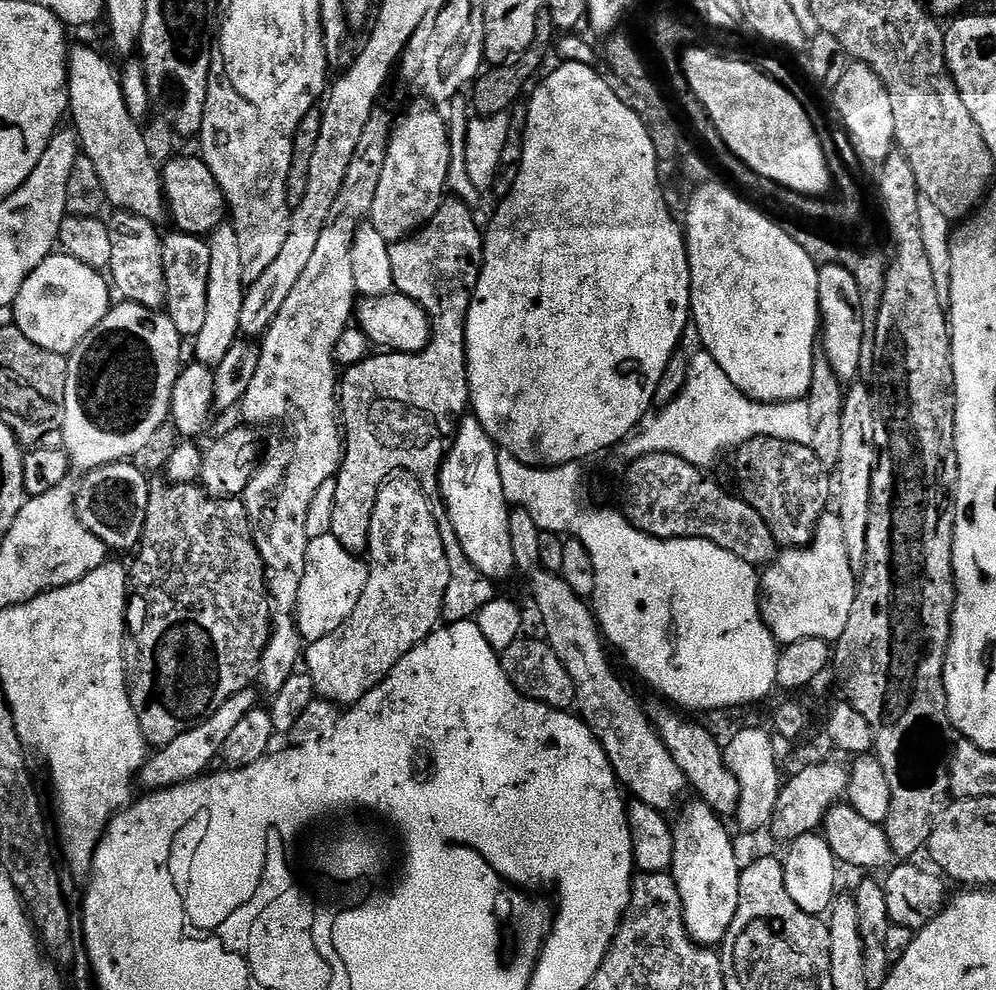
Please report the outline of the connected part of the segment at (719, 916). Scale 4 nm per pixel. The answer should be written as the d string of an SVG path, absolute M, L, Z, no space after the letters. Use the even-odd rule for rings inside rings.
M685 803L679 809L680 817L674 820L674 856L670 875L684 907L684 925L688 935L701 946L719 946L723 944L738 910L742 863L736 857L736 848L724 829L725 821L712 811L710 805L695 803Z

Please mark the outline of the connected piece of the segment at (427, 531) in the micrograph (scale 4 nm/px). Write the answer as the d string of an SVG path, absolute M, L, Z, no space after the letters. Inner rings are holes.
M400 474L395 478L389 478L380 487L380 493L374 502L374 514L370 518L370 538L368 539L368 551L366 553L366 563L368 565L366 590L362 590L362 598L358 598L358 606L354 606L354 614L350 614L350 618L346 618L346 622L342 622L342 626L338 626L338 630L334 630L334 634L326 634L326 638L311 641L302 656L303 663L305 665L308 663L306 675L312 679L312 685L319 699L329 700L337 706L357 704L367 692L374 690L388 677L390 670L394 670L394 666L398 666L398 662L402 662L402 658L406 654L410 654L410 650L414 650L414 646L421 644L430 633L436 631L441 623L446 585L450 582L450 566L446 558L446 550L442 546L442 534L440 533L437 513L432 513L432 508L428 504L431 504L430 497L424 493L420 481L409 478L407 475Z

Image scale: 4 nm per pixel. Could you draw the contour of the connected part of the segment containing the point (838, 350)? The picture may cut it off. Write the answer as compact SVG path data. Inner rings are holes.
M826 264L818 274L818 302L820 303L820 323L822 325L822 346L834 374L841 382L857 379L862 354L864 323L860 313L860 291L852 271L837 264Z

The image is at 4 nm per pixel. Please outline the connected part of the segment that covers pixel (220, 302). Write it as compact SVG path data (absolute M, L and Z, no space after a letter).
M230 222L217 226L207 237L210 246L210 282L206 290L206 323L194 337L196 344L195 363L214 366L230 354L230 346L238 343L240 315L246 285L242 278L242 257L238 251L238 234Z

